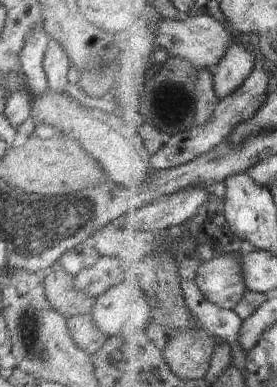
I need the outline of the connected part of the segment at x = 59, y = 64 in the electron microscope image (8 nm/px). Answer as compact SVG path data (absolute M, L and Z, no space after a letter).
M51 38L42 61L42 68L47 76L50 89L68 95L65 86L70 83L67 76L71 66L69 56L65 53L60 42Z

